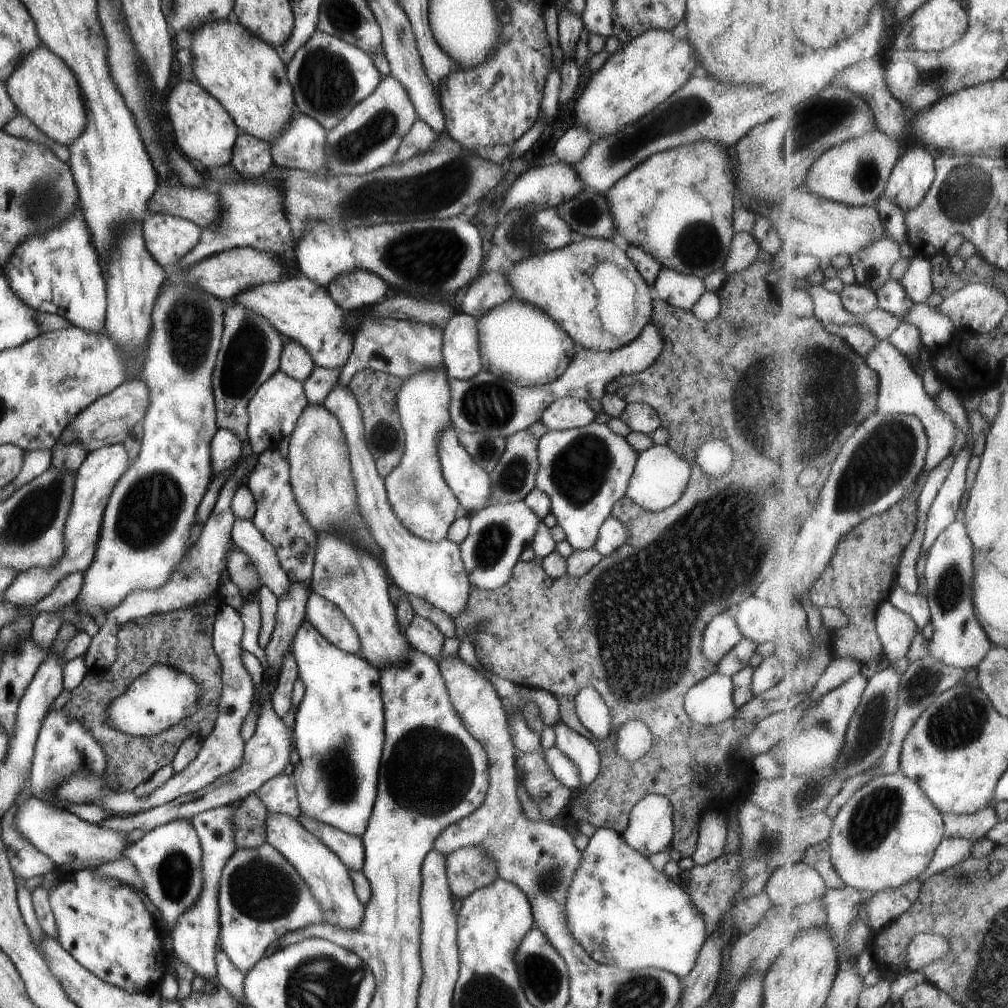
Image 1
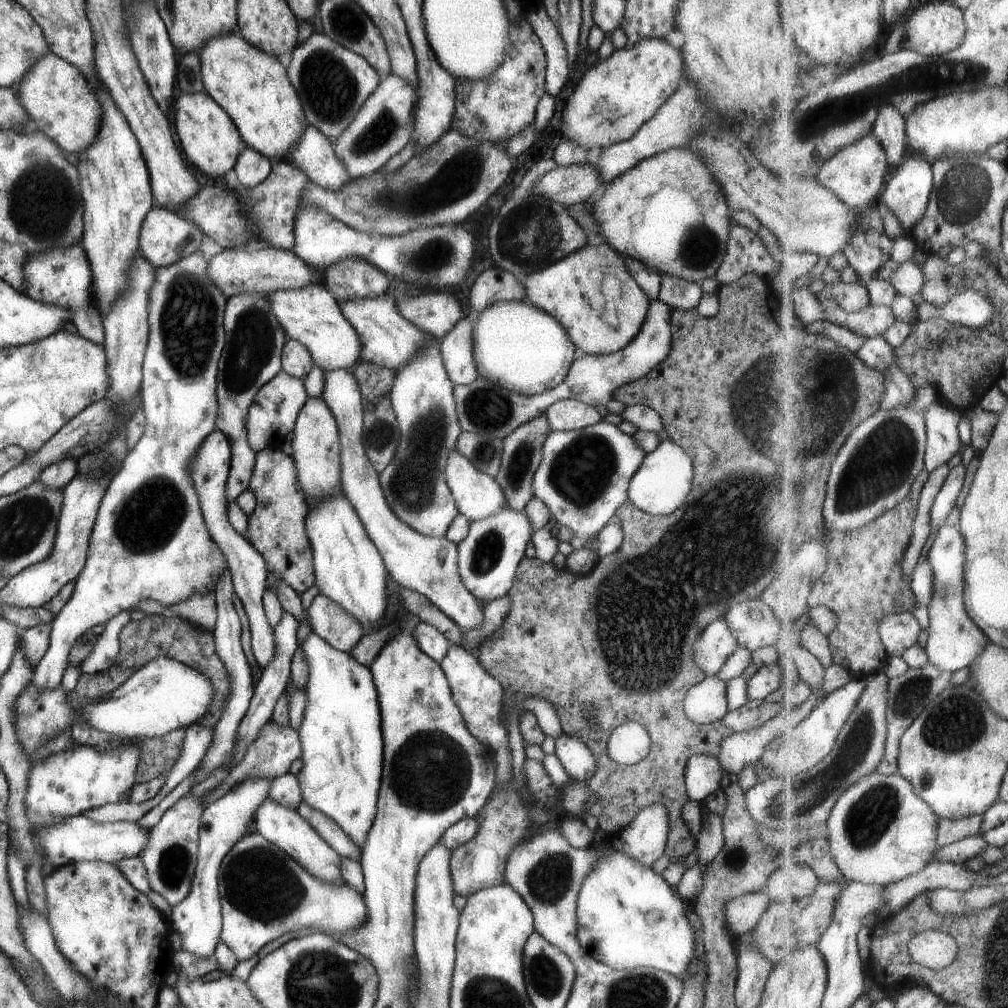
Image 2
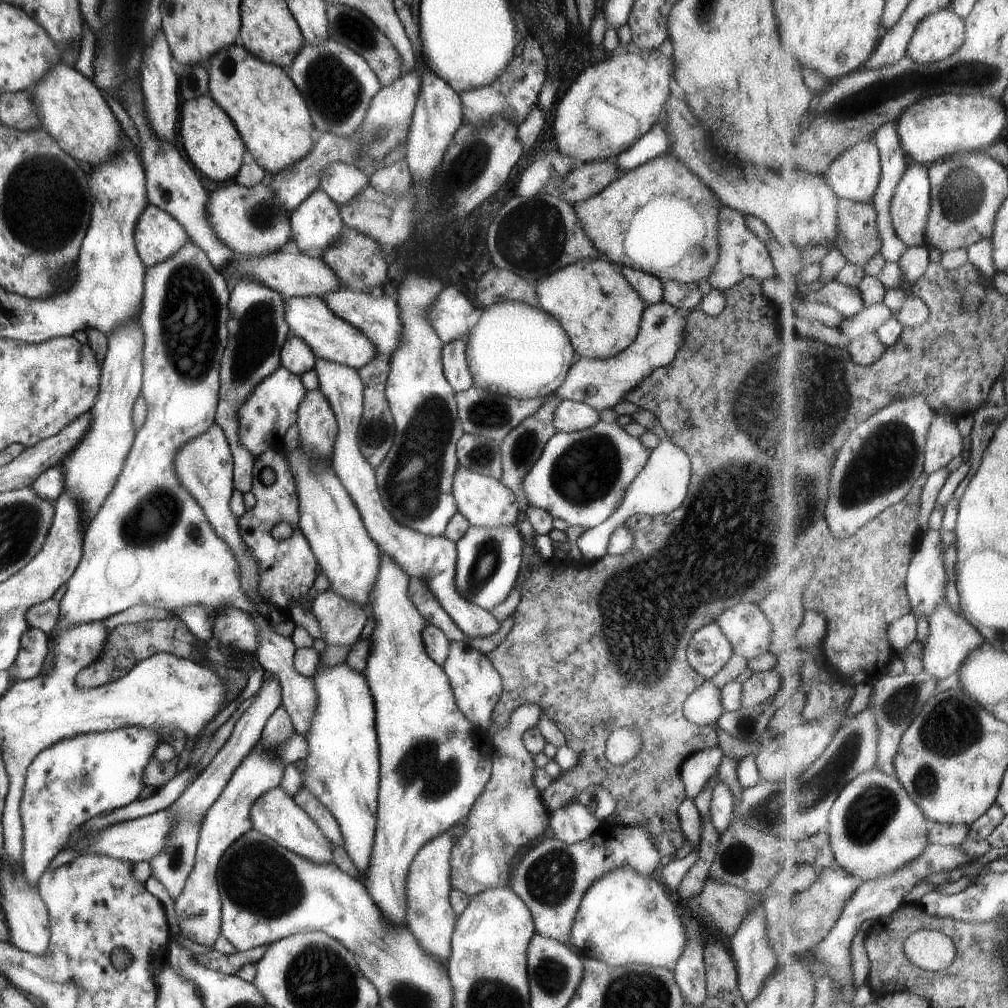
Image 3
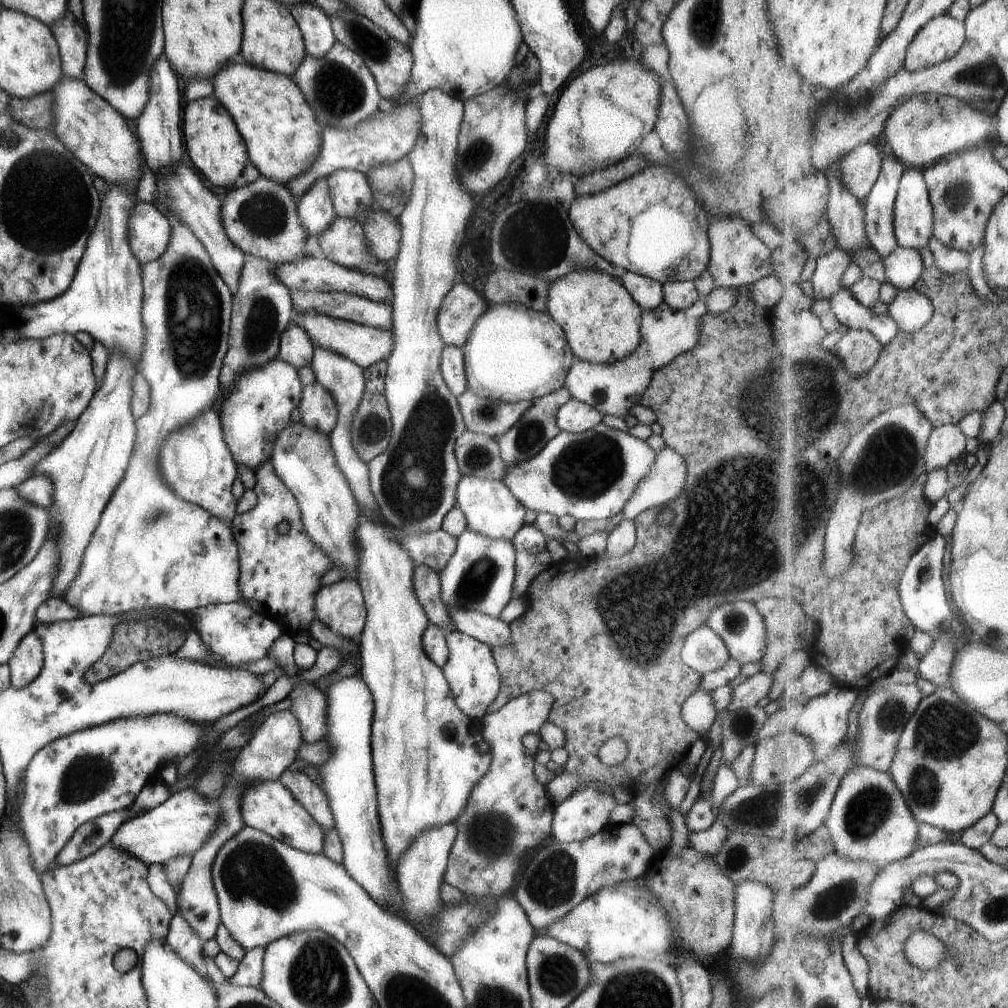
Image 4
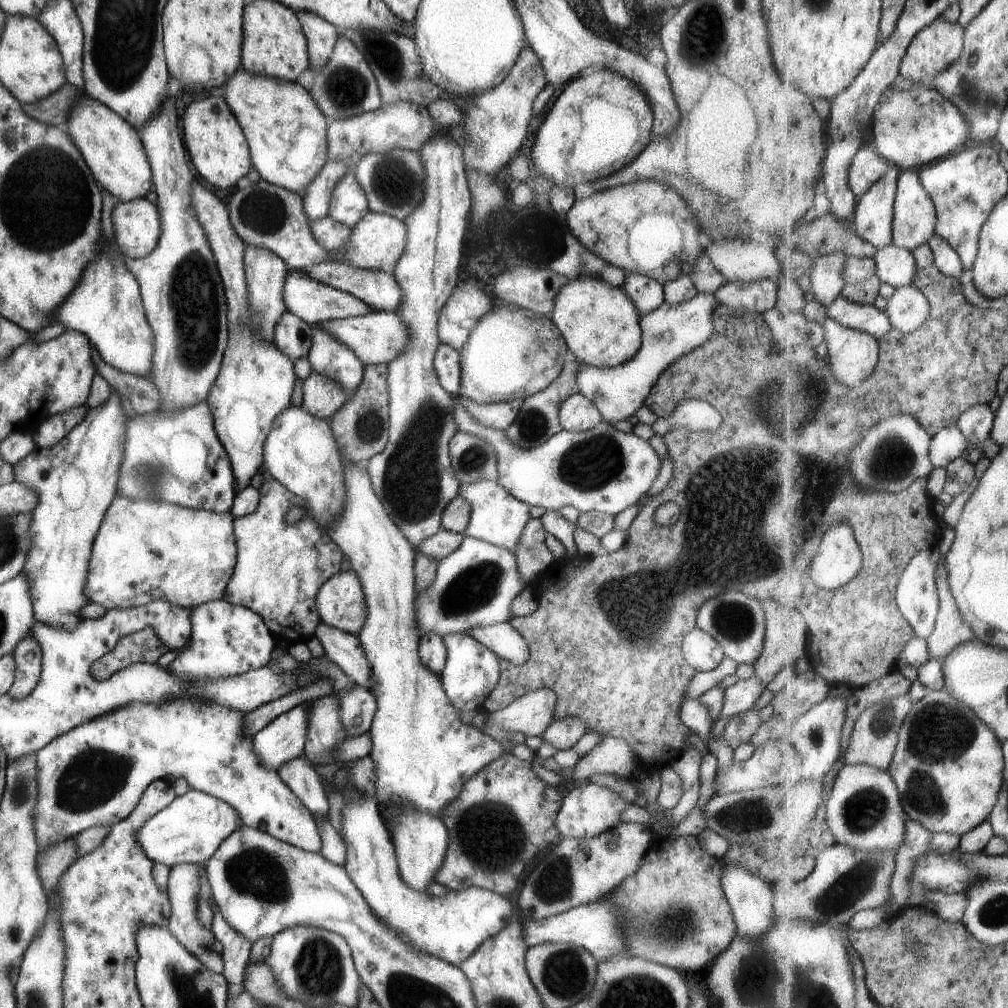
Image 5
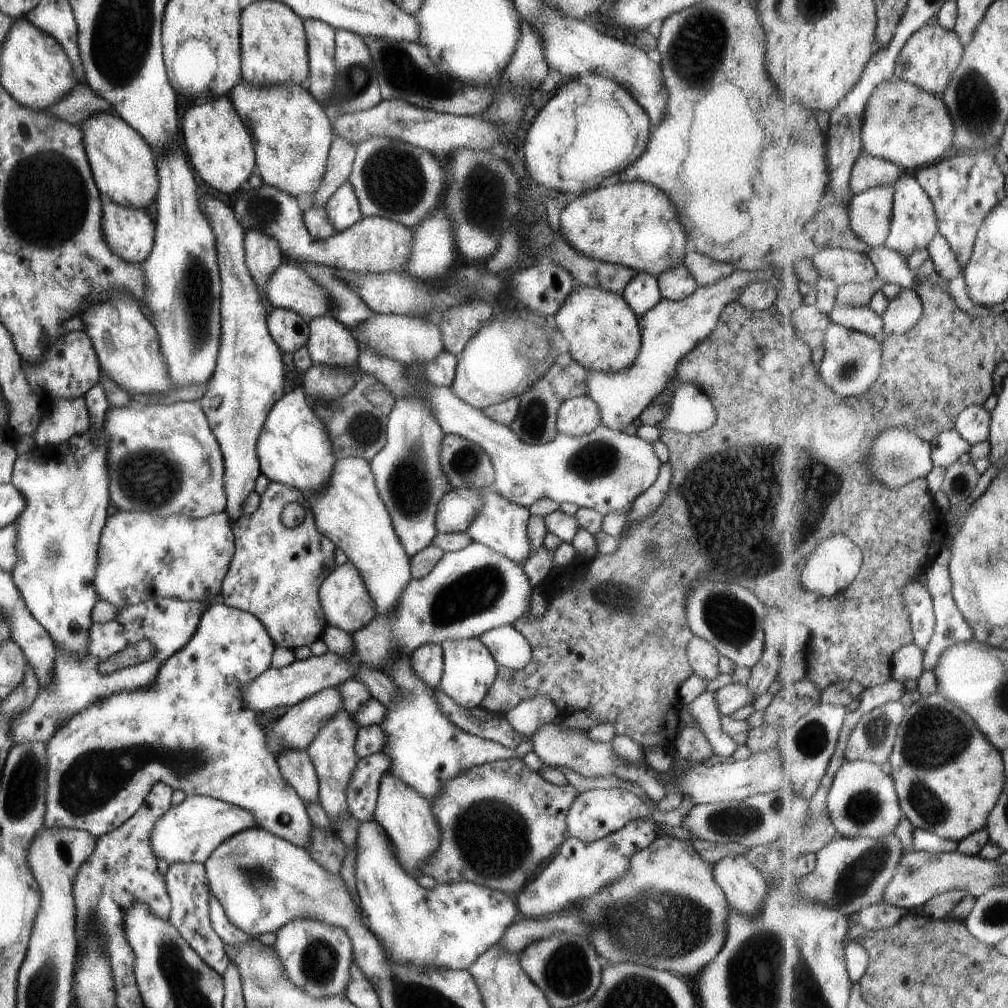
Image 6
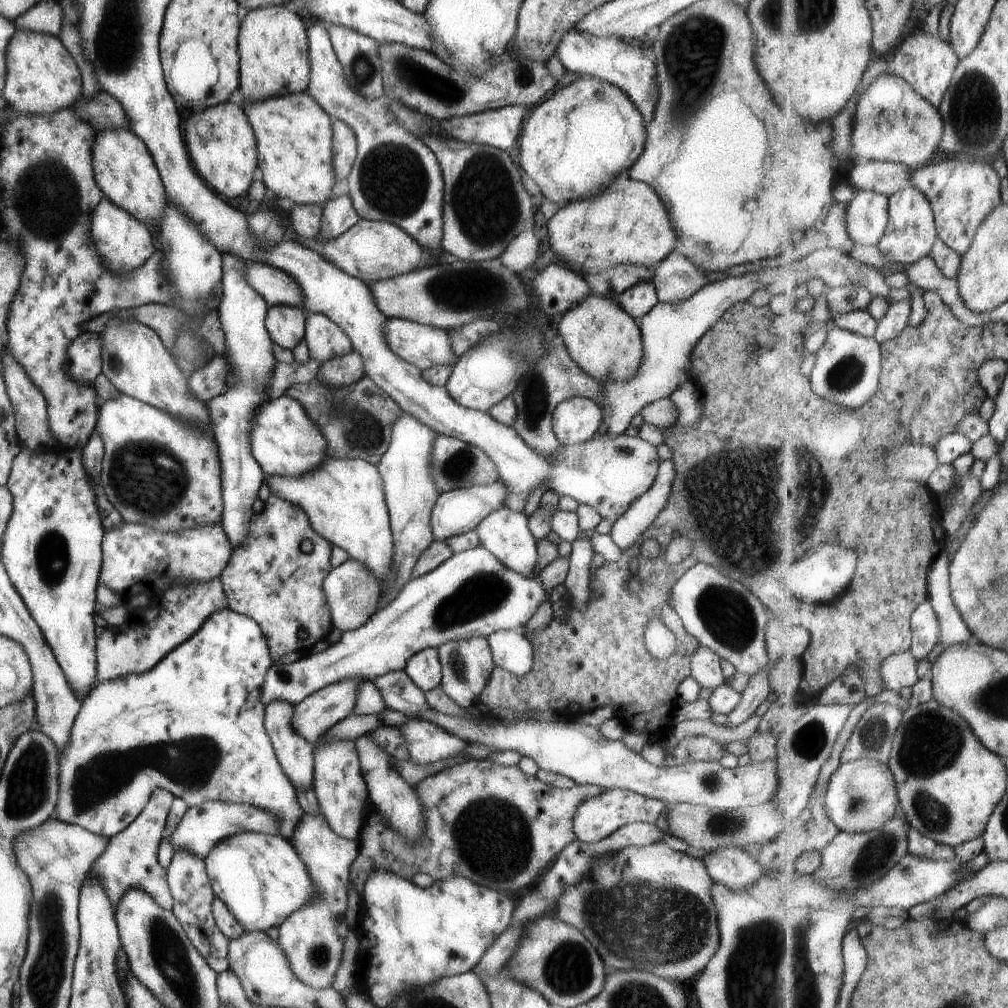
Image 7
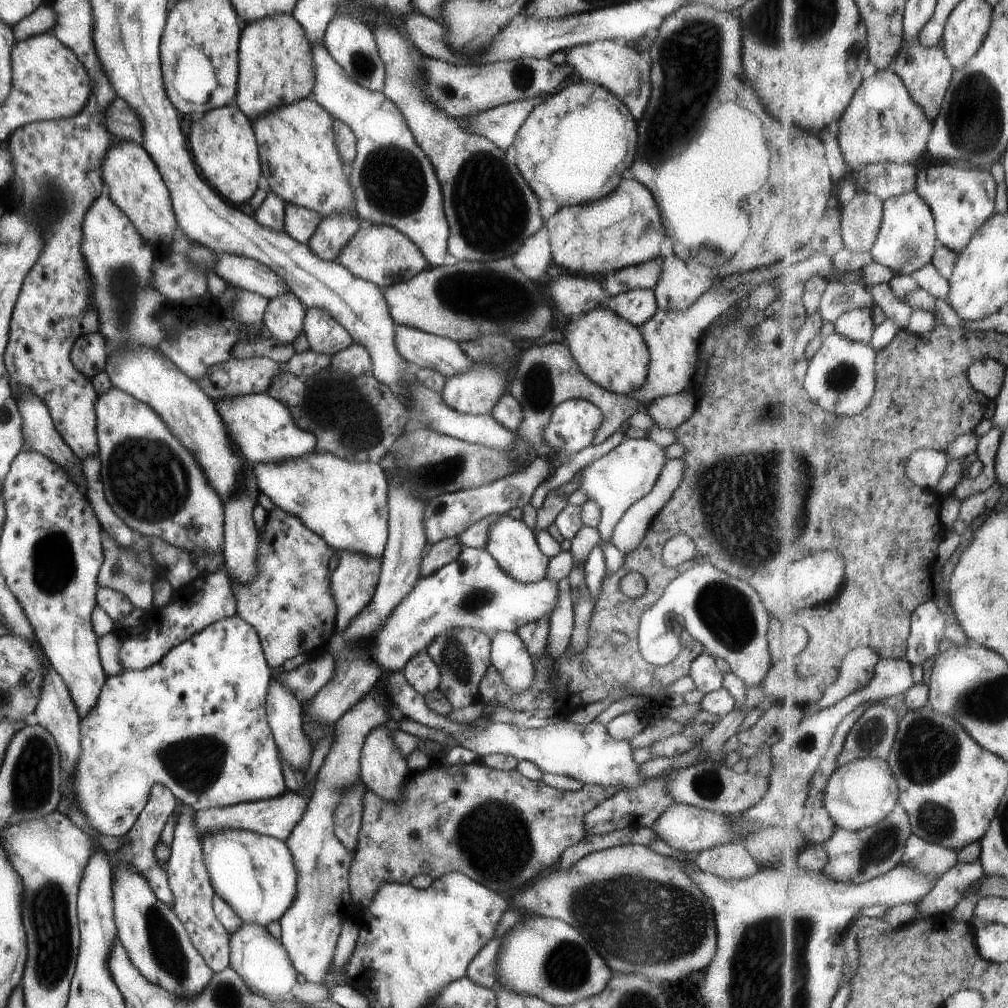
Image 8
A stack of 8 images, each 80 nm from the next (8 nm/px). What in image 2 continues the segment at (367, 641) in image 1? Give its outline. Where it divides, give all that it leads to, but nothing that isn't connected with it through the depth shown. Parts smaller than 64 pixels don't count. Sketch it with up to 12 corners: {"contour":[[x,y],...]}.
{"contour":[[344,495],[304,520],[319,595],[383,617],[386,570]]}

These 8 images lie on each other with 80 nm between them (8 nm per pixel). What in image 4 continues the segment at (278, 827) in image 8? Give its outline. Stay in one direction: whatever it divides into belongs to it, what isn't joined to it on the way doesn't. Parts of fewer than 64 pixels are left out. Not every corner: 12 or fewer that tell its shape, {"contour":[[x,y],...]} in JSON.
{"contour":[[191,785],[121,823],[109,845],[146,865],[188,856],[218,821]]}

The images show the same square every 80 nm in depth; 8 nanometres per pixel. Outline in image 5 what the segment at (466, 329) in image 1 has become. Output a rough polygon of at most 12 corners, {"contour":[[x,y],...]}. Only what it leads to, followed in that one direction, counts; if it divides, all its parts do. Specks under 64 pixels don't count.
{"contour":[[441,342],[432,365],[441,388],[457,396],[460,354]]}

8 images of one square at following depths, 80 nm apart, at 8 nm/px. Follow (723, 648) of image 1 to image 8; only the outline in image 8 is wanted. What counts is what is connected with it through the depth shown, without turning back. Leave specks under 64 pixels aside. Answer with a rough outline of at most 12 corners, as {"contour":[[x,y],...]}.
{"contour":[[711,654],[693,658],[688,676],[704,695],[722,687],[722,673]]}

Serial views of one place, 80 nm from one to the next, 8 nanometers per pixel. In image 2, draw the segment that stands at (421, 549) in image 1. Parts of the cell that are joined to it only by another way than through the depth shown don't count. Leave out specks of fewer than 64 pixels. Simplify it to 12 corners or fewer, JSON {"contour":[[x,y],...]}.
{"contour":[[345,369],[321,389],[338,428],[342,494],[401,588],[462,629],[483,620],[456,544],[391,512]]}

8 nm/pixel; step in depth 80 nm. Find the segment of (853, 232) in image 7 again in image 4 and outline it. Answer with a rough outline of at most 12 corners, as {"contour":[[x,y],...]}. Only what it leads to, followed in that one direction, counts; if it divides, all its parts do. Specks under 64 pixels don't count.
{"contour":[[876,142],[884,165],[863,201],[870,246],[885,258],[898,246],[894,206],[907,166]]}

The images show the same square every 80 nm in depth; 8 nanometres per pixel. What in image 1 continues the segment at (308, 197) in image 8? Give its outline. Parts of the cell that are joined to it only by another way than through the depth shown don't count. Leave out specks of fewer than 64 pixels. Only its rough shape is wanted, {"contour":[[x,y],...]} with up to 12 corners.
{"contour":[[233,17],[191,31],[199,86],[269,145],[296,102],[275,49]]}

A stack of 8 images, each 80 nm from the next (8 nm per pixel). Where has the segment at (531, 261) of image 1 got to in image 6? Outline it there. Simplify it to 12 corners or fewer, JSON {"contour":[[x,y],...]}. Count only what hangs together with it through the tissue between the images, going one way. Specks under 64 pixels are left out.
{"contour":[[577,284],[549,319],[588,371],[624,371],[640,347],[619,293]]}

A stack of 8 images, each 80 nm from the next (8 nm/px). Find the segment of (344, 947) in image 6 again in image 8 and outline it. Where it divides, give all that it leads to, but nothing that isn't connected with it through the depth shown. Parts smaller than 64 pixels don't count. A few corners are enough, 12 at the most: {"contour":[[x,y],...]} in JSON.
{"contour":[[375,686],[335,722],[313,796],[284,841],[297,892],[278,920],[296,974],[324,984],[353,909],[354,854],[333,810],[387,722]]}

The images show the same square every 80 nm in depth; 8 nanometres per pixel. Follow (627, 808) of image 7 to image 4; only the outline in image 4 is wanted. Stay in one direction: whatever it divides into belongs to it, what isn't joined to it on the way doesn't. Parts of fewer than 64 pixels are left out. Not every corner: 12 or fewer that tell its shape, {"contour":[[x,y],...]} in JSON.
{"contour":[[592,784],[553,809],[550,838],[598,833],[617,802]]}

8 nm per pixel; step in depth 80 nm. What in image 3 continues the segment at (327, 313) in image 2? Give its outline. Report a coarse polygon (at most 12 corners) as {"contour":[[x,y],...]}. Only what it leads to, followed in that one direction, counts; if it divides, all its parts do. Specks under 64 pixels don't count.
{"contour":[[322,295],[284,298],[288,335],[315,359],[361,368],[376,346]]}

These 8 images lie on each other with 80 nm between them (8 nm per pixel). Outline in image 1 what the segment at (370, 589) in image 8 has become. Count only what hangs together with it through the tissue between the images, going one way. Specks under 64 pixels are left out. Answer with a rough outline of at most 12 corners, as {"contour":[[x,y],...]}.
{"contour":[[310,593],[305,616],[329,644],[357,655],[359,640],[345,616]]}

